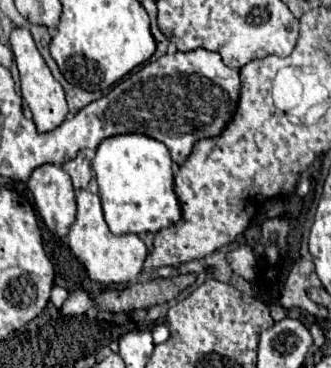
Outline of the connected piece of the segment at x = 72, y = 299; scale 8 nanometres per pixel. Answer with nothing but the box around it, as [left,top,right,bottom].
[59,291,95,317]

